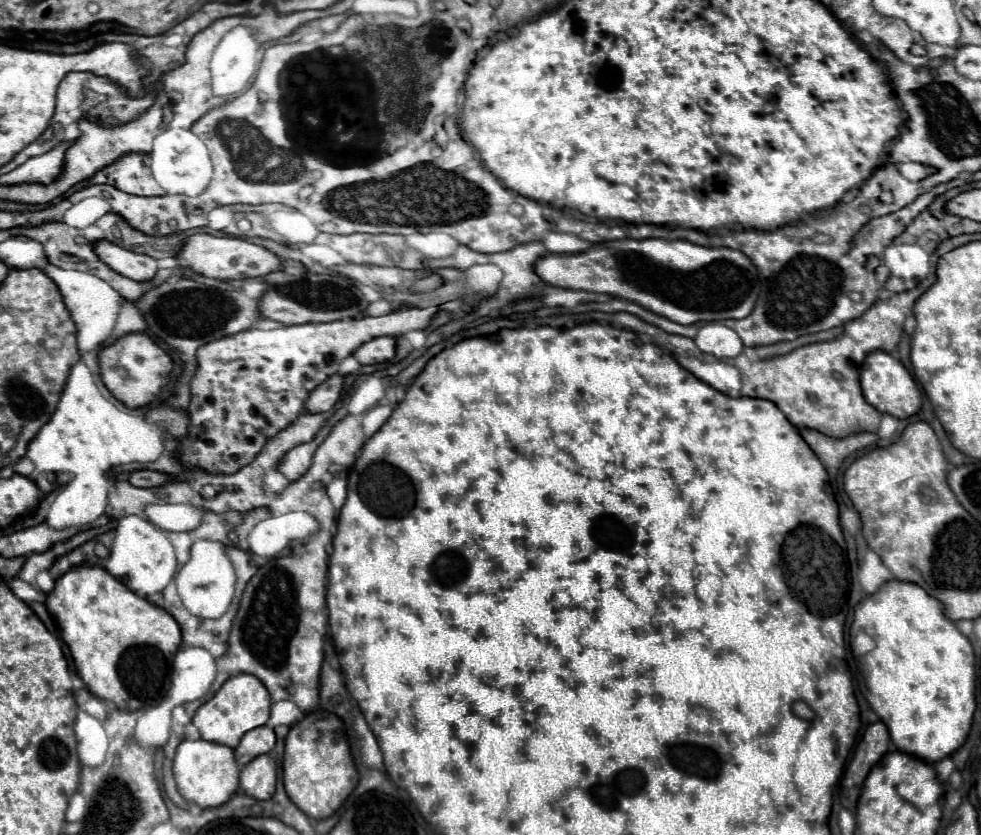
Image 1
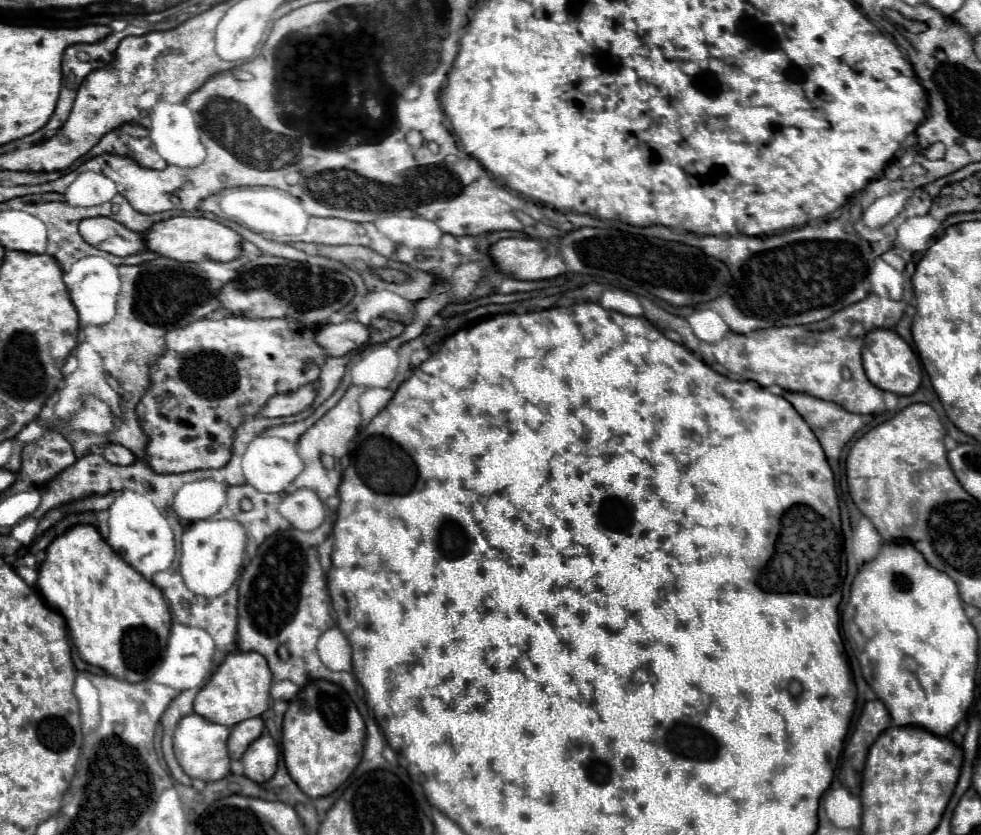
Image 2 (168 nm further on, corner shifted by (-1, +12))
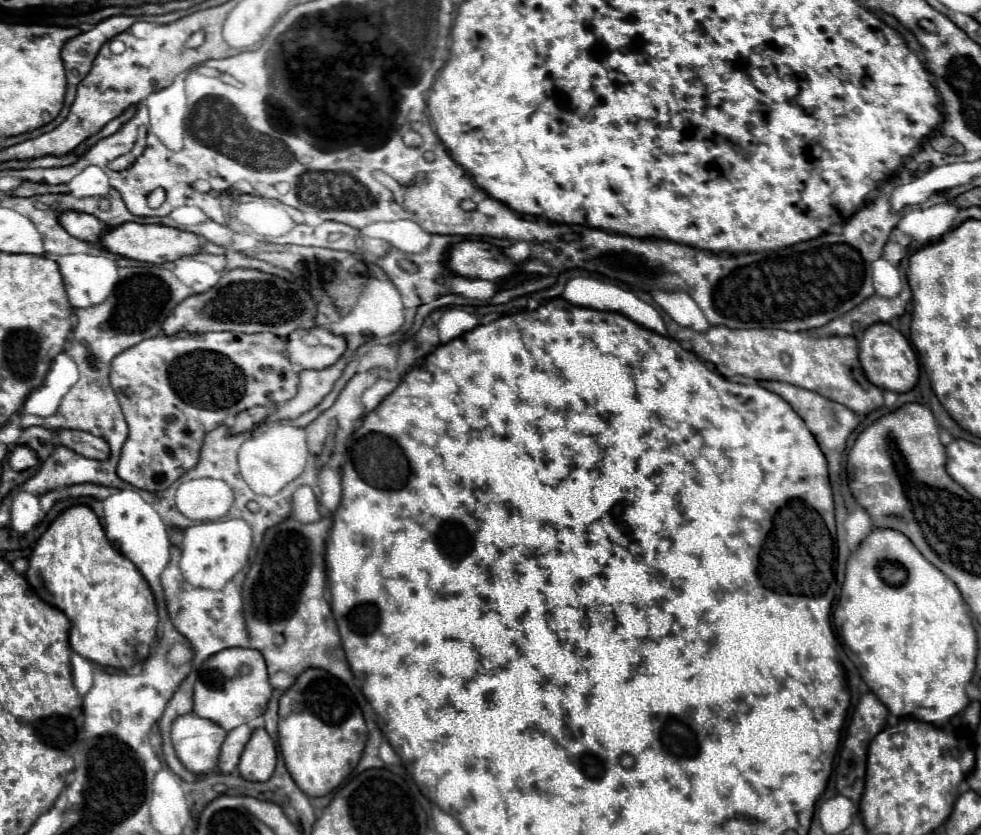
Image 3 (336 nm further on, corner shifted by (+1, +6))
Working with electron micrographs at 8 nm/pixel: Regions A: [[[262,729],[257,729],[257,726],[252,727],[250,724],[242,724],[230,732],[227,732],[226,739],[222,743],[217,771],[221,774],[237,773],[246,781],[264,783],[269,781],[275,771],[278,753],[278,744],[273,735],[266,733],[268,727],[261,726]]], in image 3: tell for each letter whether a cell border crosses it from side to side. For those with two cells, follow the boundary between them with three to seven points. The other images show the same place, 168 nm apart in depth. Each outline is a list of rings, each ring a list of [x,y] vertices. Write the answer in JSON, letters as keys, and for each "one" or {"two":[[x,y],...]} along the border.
{"A":{"two":[[253,727],[237,762],[236,772]]}}

